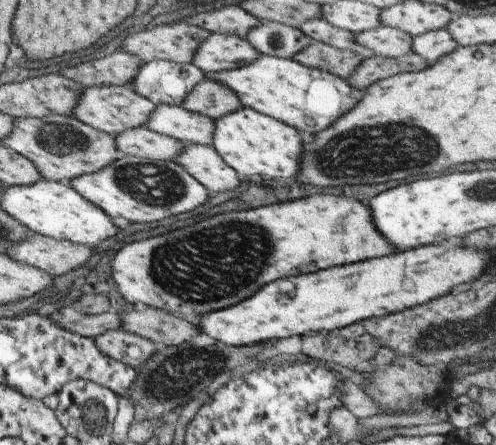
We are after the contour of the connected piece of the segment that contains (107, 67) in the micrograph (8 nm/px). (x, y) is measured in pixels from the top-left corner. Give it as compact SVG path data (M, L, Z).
M117 51L111 56L80 64L76 68L67 67L59 74L85 87L130 86L143 64L143 60L138 56Z

